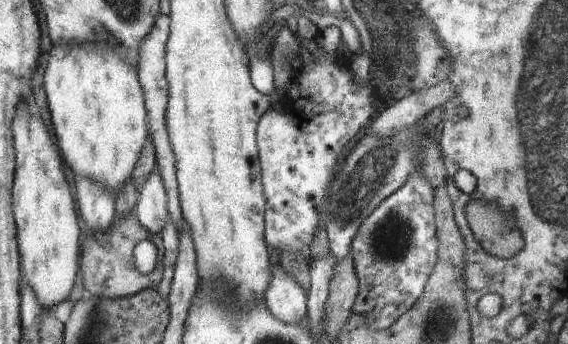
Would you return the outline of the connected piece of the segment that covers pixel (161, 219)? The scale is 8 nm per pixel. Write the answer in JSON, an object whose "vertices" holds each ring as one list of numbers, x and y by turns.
{"vertices":[[157,166,138,190,138,202,133,212,152,238,161,237,165,220,168,217,168,209,164,185]]}

